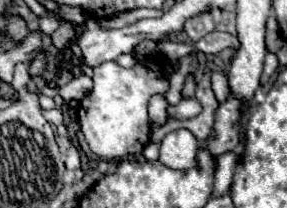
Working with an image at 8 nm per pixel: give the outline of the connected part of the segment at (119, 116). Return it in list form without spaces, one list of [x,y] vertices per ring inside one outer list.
[[[115,61],[103,63],[93,69],[93,89],[79,103],[77,119],[85,135],[89,149],[103,159],[121,159],[127,155],[141,153],[149,145],[151,121],[149,121],[149,99],[153,95],[165,95],[169,91],[169,77],[163,65],[157,61],[137,63],[131,69],[119,67]]]

